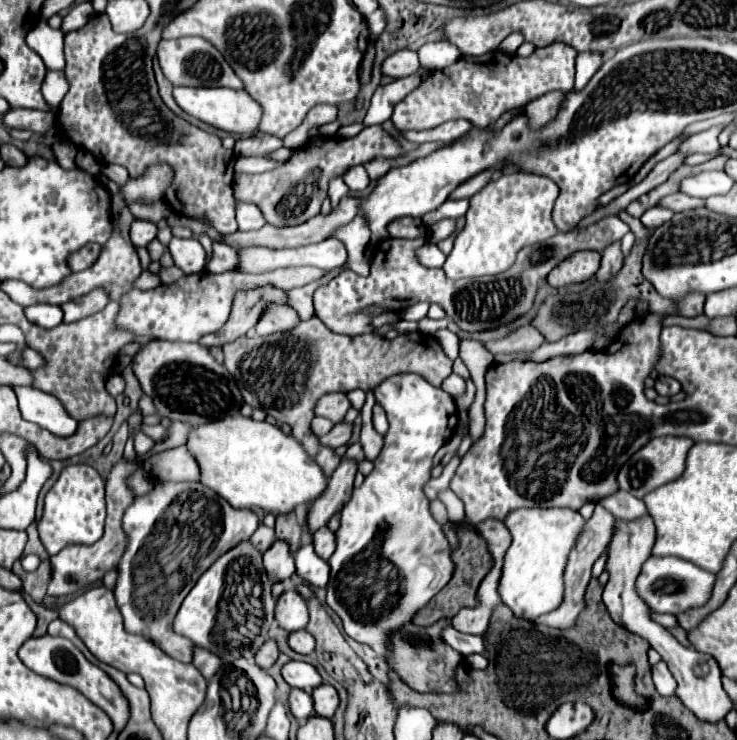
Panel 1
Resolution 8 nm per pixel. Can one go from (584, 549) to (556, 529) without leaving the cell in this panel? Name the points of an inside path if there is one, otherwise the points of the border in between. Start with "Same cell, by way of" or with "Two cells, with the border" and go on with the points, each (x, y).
Two cells, with the border (541, 616), (554, 612), (561, 605), (562, 599), (564, 599), (564, 569), (566, 568), (569, 554), (583, 531), (586, 519)

